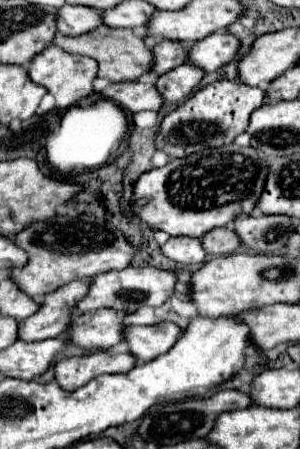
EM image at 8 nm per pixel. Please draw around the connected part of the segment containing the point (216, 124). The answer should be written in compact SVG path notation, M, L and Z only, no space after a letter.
M217 80L197 94L193 94L185 104L167 114L161 122L161 130L155 138L157 150L167 152L171 158L183 158L187 154L199 152L207 146L223 146L231 144L241 132L247 130L251 112L261 108L267 100L267 92L259 86L247 86L245 82Z

